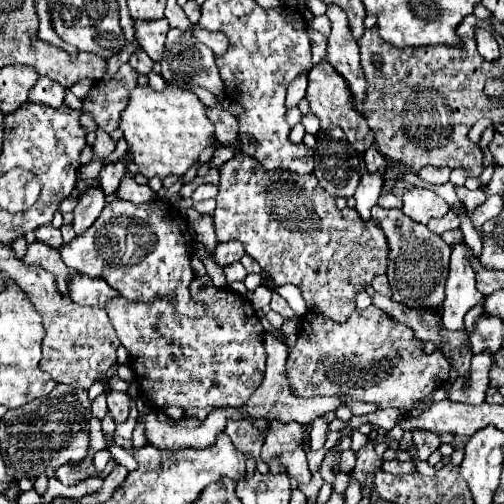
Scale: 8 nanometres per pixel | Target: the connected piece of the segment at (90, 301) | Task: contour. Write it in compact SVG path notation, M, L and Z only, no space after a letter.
M75 273L69 279L67 287L69 287L71 301L77 303L77 305L105 307L105 303L109 299L119 295L119 291L115 291L107 281L97 279L97 277L89 277L89 275L83 275L83 273Z

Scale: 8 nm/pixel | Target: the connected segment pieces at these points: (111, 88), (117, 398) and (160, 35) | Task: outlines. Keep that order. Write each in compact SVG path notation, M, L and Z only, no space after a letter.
M123 65L111 79L97 81L83 99L83 113L89 113L95 125L107 133L119 127L119 115L127 107L127 95L137 87L137 71Z
M105 387L105 391L107 391L107 405L109 405L109 413L111 413L113 421L115 423L127 421L127 415L131 411L131 397L127 393L111 391L109 387Z
M159 19L155 23L135 23L135 37L139 39L143 51L155 61L161 63L165 37L169 31L167 19Z

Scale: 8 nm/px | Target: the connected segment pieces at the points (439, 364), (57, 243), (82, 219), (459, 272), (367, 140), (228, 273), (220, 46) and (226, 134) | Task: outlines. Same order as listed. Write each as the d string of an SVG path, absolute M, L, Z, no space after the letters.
M377 307L367 309L355 309L345 323L335 323L327 319L325 315L319 315L315 311L309 311L301 317L299 323L299 339L295 347L289 349L287 357L287 377L291 391L297 397L313 397L313 395L349 395L359 401L375 403L379 409L397 407L397 409L409 409L411 405L419 403L425 395L435 391L439 385L443 385L449 379L449 361L441 351L435 351L427 355L423 351L425 343L419 341L413 331L389 315L385 315Z
M43 225L39 229L35 229L35 235L37 235L37 241L49 245L49 247L55 247L55 249L61 249L63 247L63 237L61 237L61 231L55 229L53 225Z
M91 187L79 201L77 207L73 209L73 229L77 235L85 233L95 219L99 217L101 209L105 207L105 195L101 187Z
M463 243L453 245L451 263L449 263L449 277L447 277L447 299L443 307L443 325L449 331L463 331L465 329L465 315L467 311L477 305L483 295L475 287L475 271L469 263L471 249Z
M329 63L315 65L315 67L309 71L307 99L309 99L311 111L319 117L321 127L339 125L339 127L345 131L347 141L349 141L357 151L361 151L361 153L363 153L367 147L373 145L373 135L371 135L371 129L369 129L367 121L365 121L359 113L355 113L355 109L353 109L351 93L349 93L349 89L347 89L347 83L343 83L343 77L341 77Z
M235 262L223 268L228 286L234 281L243 281L247 276L247 272L240 262Z
M199 25L191 27L189 31L191 31L201 43L205 43L215 55L223 55L223 53L227 51L227 47L229 47L229 41L227 41L225 33L221 33L221 31L205 31L205 29L201 29Z
M220 107L207 108L206 115L214 124L214 134L220 143L229 145L238 138L239 125L236 117Z

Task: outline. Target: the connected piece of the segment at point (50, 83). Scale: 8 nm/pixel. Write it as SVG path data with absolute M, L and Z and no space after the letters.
M41 79L37 81L37 85L29 91L29 101L31 103L43 103L49 107L61 107L63 105L63 97L65 97L65 89L59 87L59 83L55 83L53 79Z

